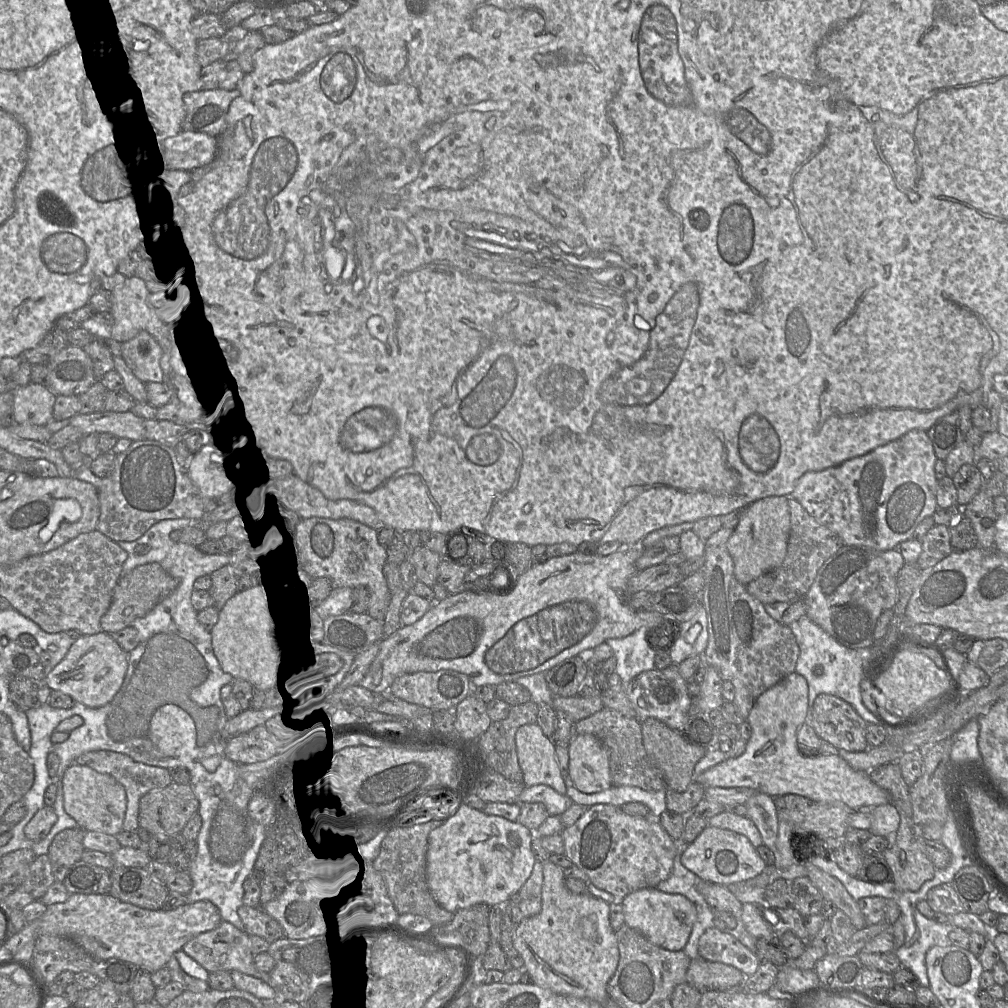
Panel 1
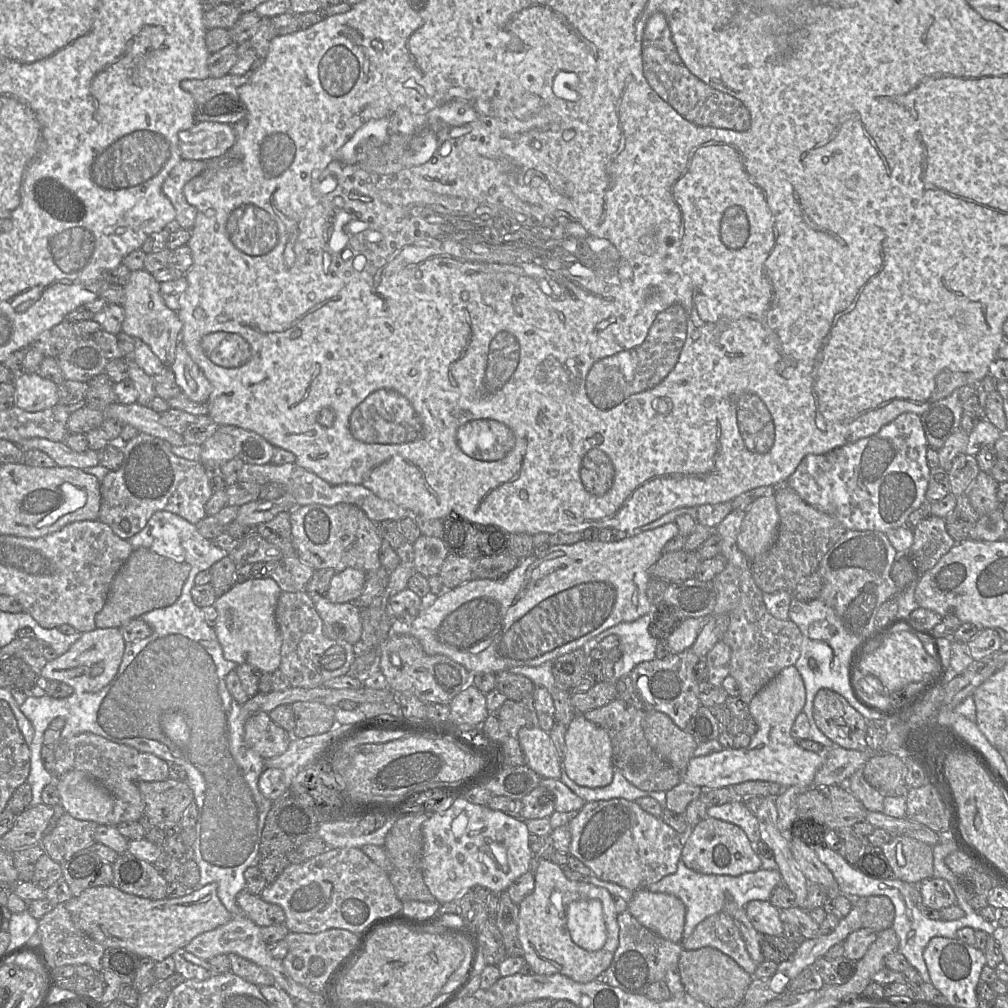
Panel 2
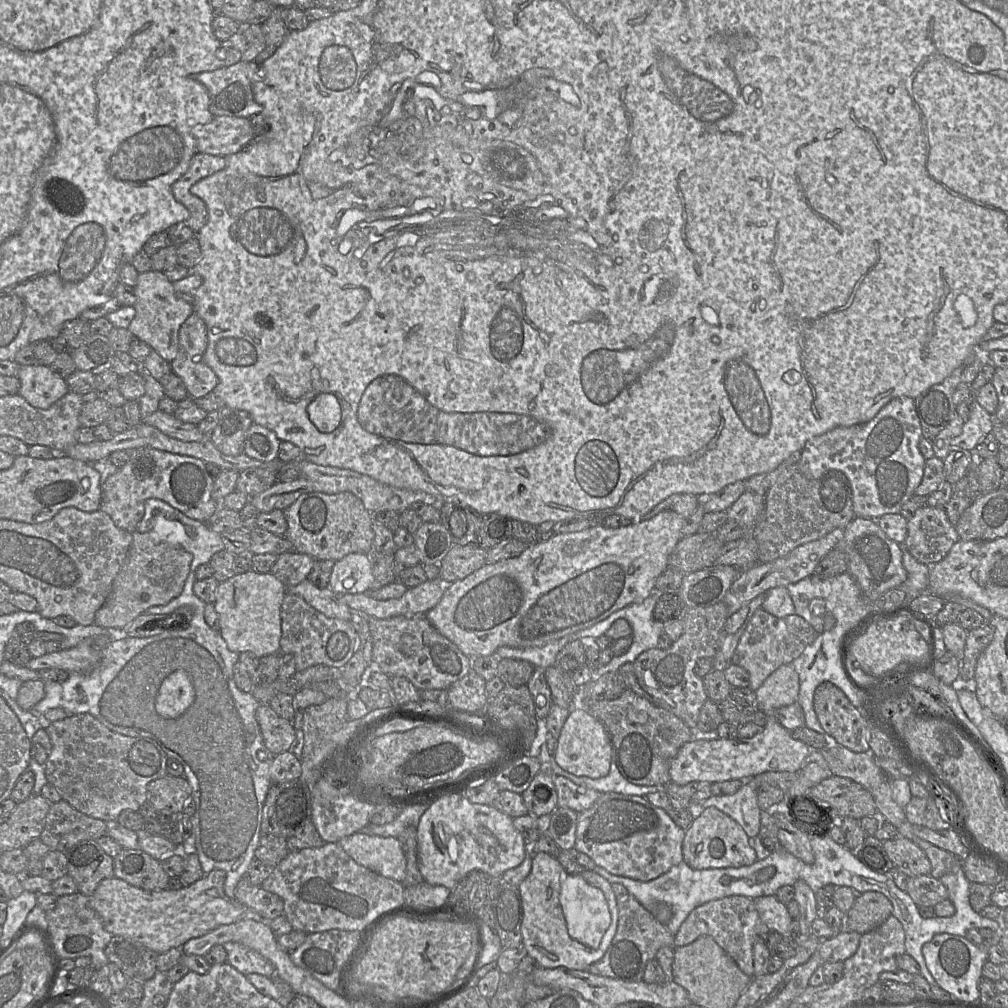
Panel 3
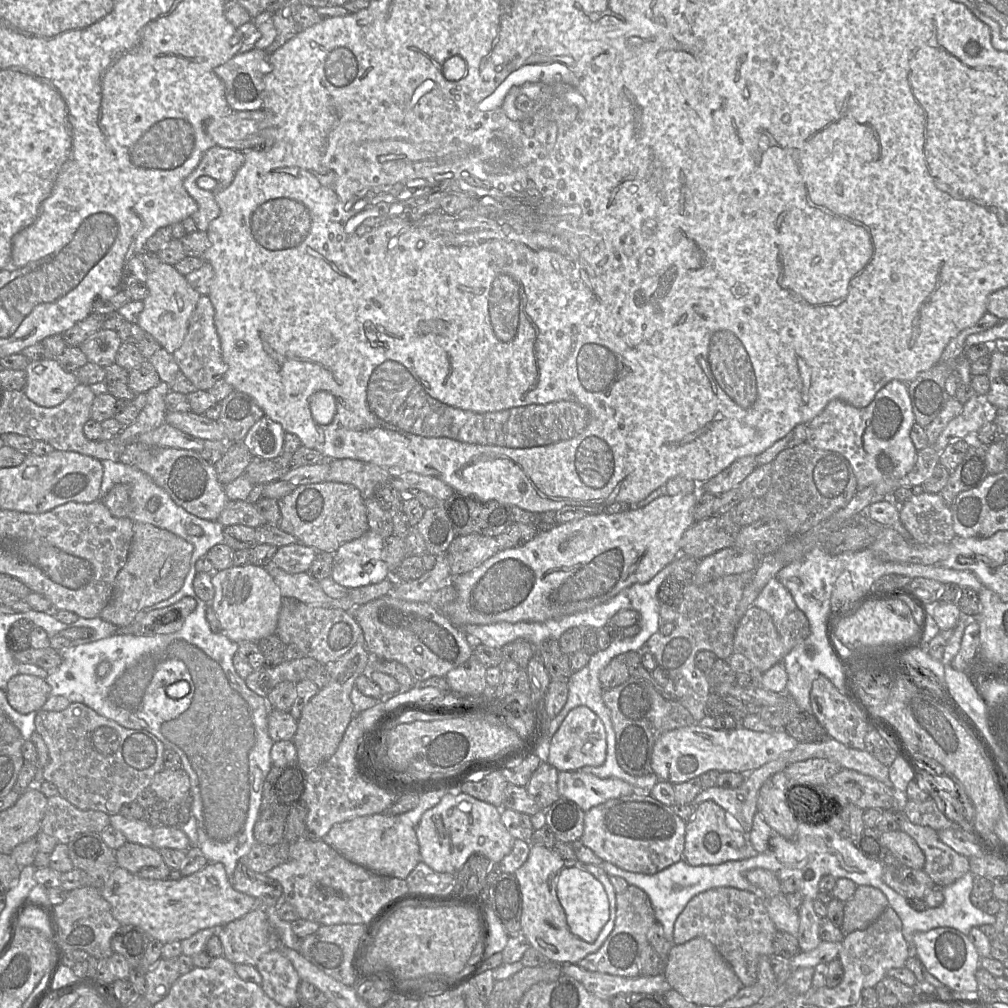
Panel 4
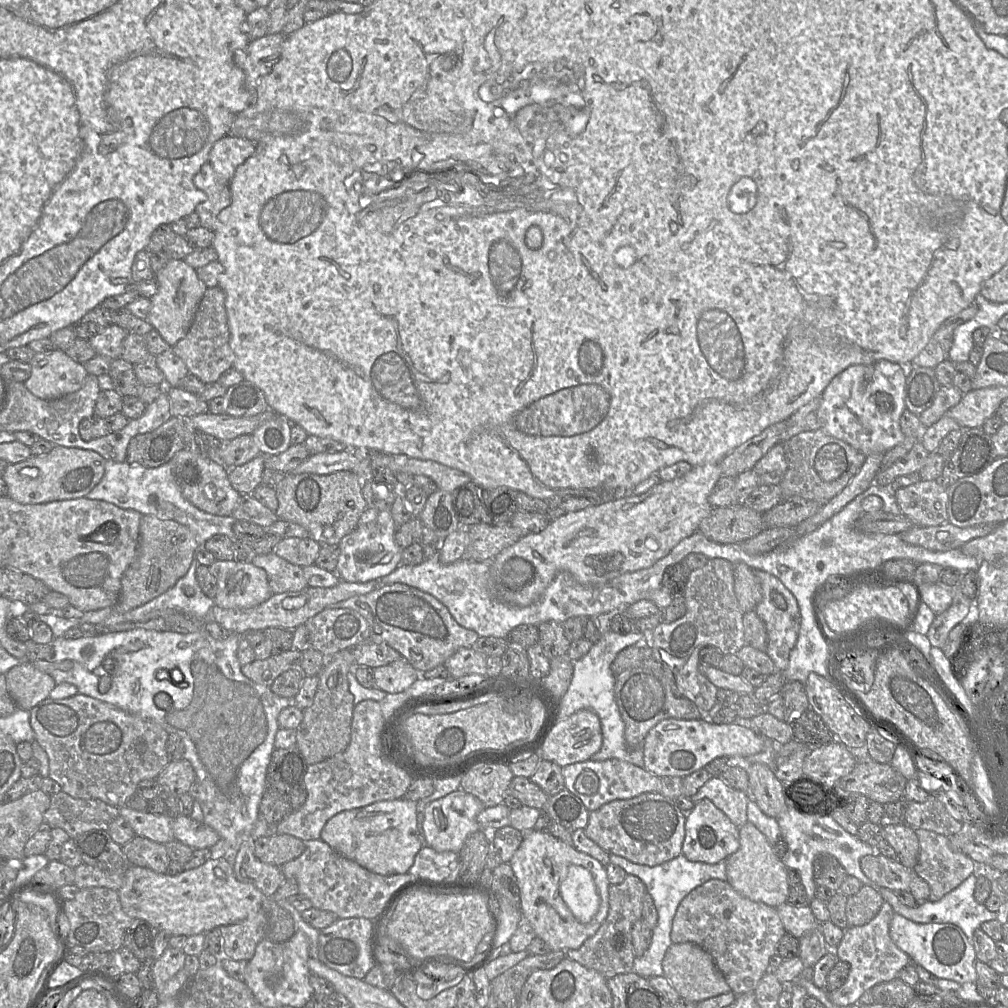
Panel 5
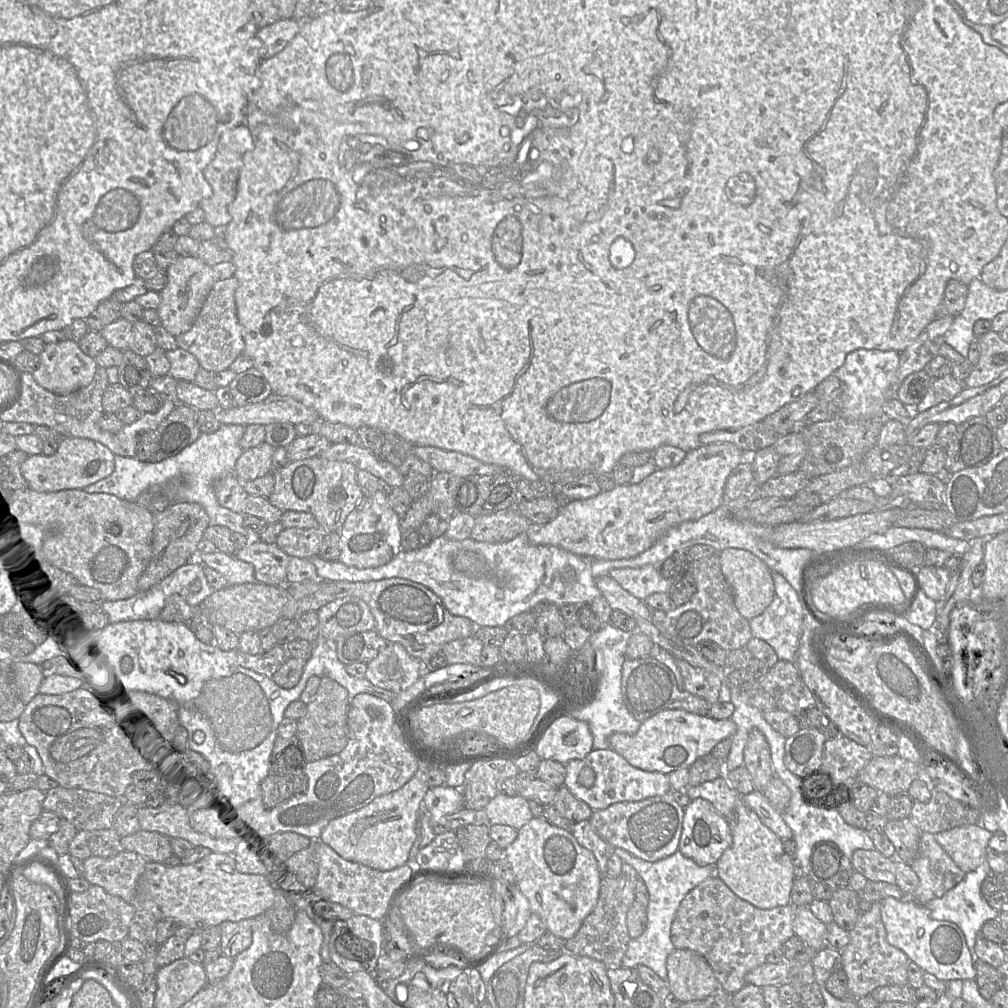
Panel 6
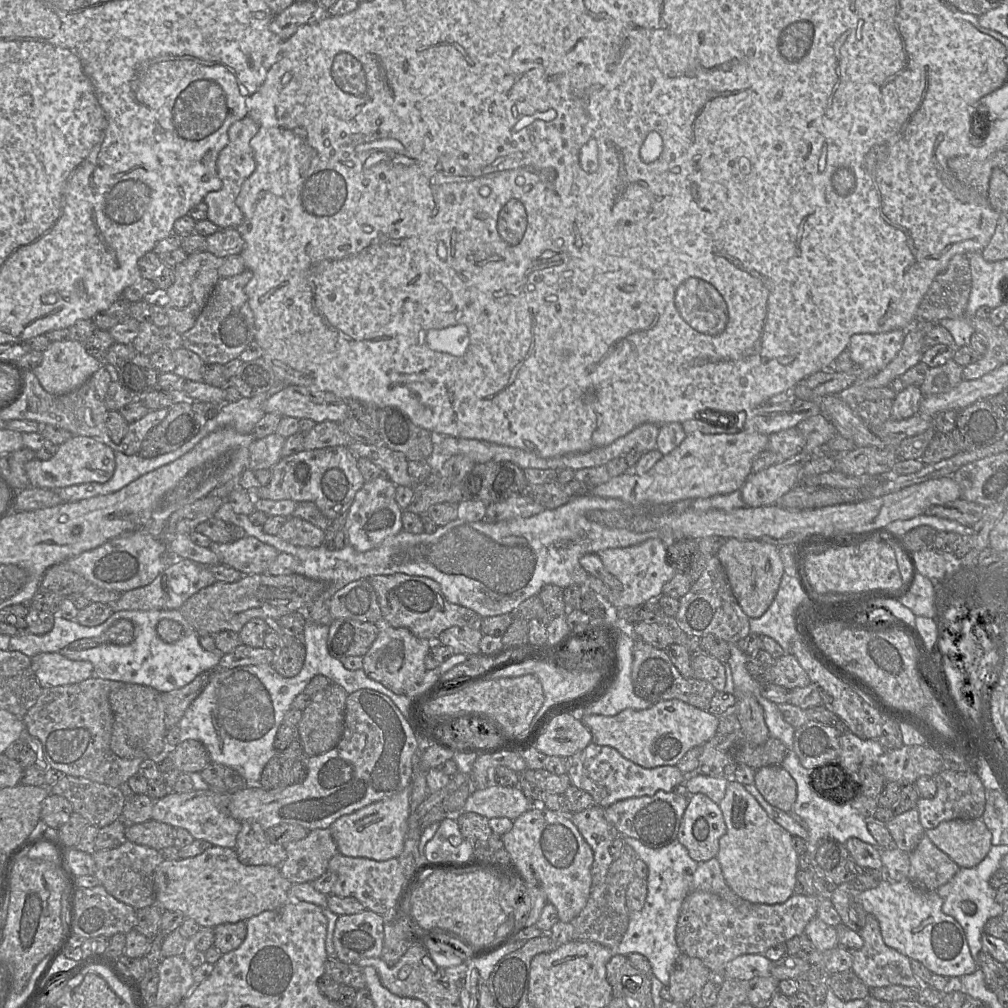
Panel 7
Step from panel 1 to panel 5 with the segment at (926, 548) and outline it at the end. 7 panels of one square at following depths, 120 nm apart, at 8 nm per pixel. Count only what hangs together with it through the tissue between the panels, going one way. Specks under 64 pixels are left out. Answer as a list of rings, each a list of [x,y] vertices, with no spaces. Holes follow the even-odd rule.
[[[920,480],[896,490],[895,497],[903,515],[914,526],[930,527],[949,523],[948,492],[939,480]]]

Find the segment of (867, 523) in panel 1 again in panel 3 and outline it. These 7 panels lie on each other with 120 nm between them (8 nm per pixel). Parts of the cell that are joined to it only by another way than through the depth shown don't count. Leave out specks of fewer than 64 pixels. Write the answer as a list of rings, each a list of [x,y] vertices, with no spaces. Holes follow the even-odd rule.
[[[897,396],[870,421],[836,428],[807,441],[798,464],[809,479],[818,479],[831,470],[842,472],[852,489],[855,517],[877,520],[885,514],[900,513],[921,483],[926,461],[919,449],[922,437],[914,399]]]

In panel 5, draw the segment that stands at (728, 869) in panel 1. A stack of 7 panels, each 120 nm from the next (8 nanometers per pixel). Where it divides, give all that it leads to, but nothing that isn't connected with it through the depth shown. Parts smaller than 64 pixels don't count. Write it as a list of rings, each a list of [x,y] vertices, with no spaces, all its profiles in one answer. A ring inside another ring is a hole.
[[[703,798],[694,805],[686,818],[685,838],[682,845],[682,854],[688,860],[715,864],[735,853],[739,846],[739,828],[710,799]]]

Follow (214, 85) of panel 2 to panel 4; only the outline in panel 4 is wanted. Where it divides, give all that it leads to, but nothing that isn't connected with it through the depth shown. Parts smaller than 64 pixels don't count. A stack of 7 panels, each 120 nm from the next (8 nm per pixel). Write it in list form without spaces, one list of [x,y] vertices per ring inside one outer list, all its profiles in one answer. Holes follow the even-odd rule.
[[[253,48],[233,55],[215,68],[224,84],[225,97],[234,111],[257,111],[263,107],[264,76],[268,71],[269,54]]]

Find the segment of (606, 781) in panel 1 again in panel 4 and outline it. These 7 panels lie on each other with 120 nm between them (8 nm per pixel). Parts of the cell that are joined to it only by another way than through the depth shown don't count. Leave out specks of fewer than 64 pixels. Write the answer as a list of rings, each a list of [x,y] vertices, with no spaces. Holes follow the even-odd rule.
[[[577,706],[569,711],[552,736],[547,763],[558,771],[575,771],[585,766],[601,766],[606,753],[606,731],[601,719],[588,707]]]

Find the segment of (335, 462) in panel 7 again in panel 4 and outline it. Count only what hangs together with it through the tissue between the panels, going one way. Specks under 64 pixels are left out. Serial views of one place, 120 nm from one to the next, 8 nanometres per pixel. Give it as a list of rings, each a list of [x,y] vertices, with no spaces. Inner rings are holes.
[[[323,481],[301,485],[279,499],[278,504],[280,529],[318,552],[335,553],[342,544],[361,537],[369,530],[365,500],[351,484]]]

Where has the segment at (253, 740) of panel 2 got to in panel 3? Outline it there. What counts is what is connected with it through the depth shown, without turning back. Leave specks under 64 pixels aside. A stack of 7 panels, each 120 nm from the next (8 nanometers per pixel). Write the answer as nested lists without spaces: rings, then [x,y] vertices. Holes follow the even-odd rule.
[[[260,704],[255,716],[267,750],[274,755],[289,751],[297,737],[291,721],[278,716],[268,704]]]

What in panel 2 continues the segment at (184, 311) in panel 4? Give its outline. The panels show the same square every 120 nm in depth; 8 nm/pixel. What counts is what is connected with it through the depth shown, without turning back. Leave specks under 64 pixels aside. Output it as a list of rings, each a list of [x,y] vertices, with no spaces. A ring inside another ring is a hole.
[[[132,271],[129,282],[124,286],[123,309],[125,319],[122,323],[123,333],[146,343],[165,367],[171,367],[176,357],[176,347],[181,341],[183,324],[177,312],[169,309],[160,294],[160,284],[154,276],[145,271]]]

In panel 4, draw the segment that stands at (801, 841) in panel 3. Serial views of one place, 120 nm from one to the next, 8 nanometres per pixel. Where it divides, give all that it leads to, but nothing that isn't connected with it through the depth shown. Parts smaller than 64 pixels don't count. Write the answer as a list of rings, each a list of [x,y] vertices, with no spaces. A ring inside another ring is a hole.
[[[764,783],[759,790],[757,809],[773,829],[773,833],[778,833],[786,839],[794,839],[799,823],[784,801],[783,792]]]

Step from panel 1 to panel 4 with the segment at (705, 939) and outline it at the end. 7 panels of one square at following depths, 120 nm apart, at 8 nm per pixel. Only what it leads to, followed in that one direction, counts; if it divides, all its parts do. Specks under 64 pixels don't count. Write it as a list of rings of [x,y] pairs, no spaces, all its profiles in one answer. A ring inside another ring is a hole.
[[[732,887],[713,888],[694,896],[679,914],[674,925],[673,941],[675,945],[688,942],[691,939],[702,937],[709,940],[731,965],[744,987],[757,983],[757,965],[763,955],[773,954],[773,940],[778,930],[771,920],[762,894],[753,894],[746,890]]]

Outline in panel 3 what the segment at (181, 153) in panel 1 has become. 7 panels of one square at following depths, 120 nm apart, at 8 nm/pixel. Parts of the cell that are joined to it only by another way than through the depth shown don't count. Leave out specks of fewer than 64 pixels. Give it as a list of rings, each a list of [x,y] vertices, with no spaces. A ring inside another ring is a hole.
[[[262,112],[251,117],[220,116],[195,128],[197,153],[228,156],[241,151],[266,131]]]

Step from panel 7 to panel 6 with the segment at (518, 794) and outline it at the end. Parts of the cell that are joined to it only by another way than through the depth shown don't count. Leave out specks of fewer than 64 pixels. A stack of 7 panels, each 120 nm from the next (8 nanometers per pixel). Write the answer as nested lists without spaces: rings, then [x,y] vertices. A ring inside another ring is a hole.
[[[498,793],[483,809],[488,825],[503,824],[519,830],[533,818],[528,800],[520,795],[507,796]]]

